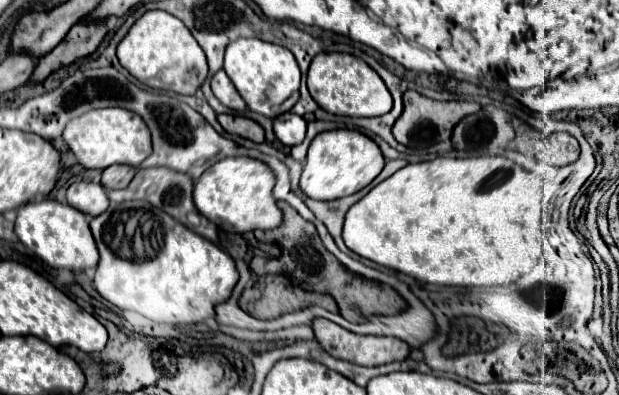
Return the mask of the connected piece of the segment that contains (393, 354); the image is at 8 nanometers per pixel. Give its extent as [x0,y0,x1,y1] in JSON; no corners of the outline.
[312,318,410,366]

